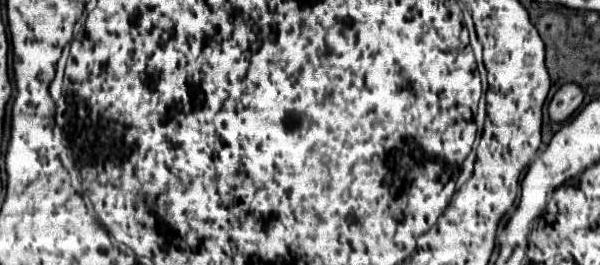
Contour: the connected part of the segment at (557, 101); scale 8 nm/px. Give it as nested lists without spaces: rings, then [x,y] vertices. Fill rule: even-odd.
[[[573,83],[563,85],[549,103],[549,119],[553,123],[567,121],[573,115],[573,111],[581,105],[581,101],[583,101],[583,91],[579,85]]]

